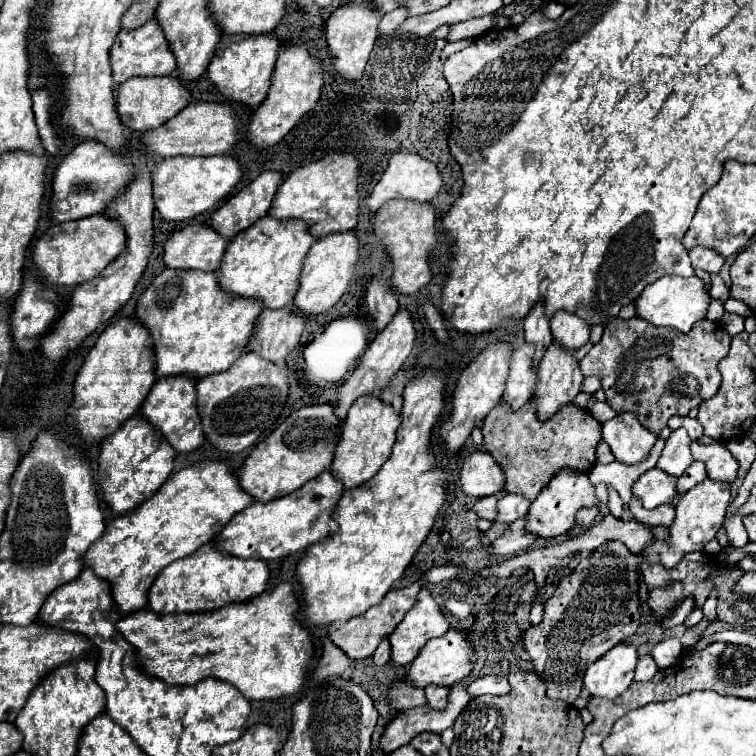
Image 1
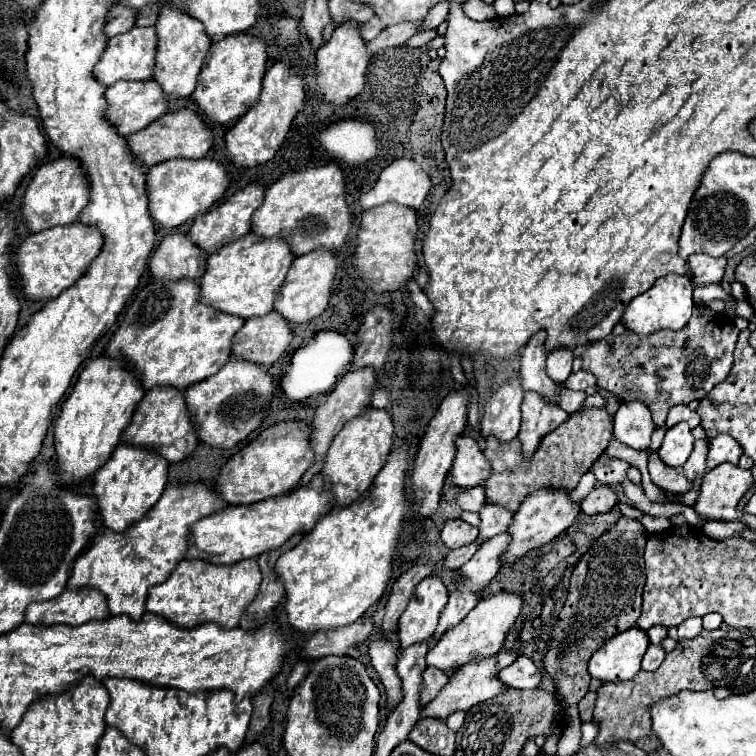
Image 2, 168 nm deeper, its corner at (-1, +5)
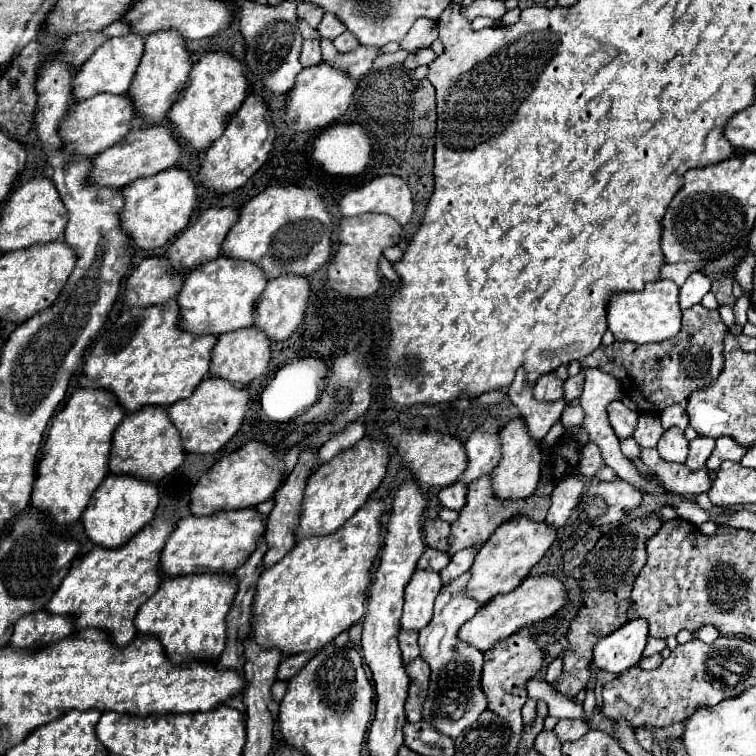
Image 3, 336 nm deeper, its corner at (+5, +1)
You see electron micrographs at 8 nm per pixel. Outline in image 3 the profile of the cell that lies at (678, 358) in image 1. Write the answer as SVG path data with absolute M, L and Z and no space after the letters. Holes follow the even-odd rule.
M702 304L684 310L680 332L658 344L632 344L632 342L614 342L610 346L600 346L580 364L586 368L600 368L618 378L618 382L628 388L628 396L638 404L644 414L660 414L672 404L684 402L690 392L712 384L722 372L724 364L724 336L728 328L722 324L718 310L708 310Z

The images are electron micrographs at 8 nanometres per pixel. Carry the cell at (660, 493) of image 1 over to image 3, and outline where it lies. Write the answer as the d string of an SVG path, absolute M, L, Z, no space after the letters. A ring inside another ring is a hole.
M640 448L642 462L656 472L658 480L666 486L666 490L676 494L702 494L712 488L712 478L706 466L698 470L690 470L684 464L670 464L658 456L656 448Z

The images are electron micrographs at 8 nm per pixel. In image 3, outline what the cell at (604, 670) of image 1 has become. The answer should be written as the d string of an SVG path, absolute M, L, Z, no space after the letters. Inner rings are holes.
M644 618L626 622L616 632L604 636L594 648L594 664L600 670L622 674L636 666L648 640L648 622Z

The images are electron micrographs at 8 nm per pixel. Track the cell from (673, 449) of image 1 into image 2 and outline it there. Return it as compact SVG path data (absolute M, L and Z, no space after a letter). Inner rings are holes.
M680 422L680 424L668 428L668 432L664 436L664 442L658 450L658 456L662 458L664 464L668 464L672 468L678 468L692 454L692 446L694 446L694 436L692 436L688 424Z

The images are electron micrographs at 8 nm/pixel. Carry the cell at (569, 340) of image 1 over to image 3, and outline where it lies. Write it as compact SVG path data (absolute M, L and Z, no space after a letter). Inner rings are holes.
M548 374L548 376L540 376L540 380L534 386L534 398L538 402L556 402L560 398L564 398L564 390L562 390L562 380L556 378L556 374Z

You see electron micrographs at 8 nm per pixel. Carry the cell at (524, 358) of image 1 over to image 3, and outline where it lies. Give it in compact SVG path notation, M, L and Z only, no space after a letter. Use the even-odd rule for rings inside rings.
M490 418L484 426L472 432L472 436L466 442L466 456L468 466L460 476L462 484L470 484L496 468L500 460L500 432L498 422Z

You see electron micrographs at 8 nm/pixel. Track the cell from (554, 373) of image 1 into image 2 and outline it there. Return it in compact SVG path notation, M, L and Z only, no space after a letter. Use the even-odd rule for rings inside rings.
M534 390L526 392L522 402L522 426L518 434L524 446L524 456L530 456L542 436L546 436L552 428L558 428L566 418L568 412L564 412L556 402L546 402L546 398Z

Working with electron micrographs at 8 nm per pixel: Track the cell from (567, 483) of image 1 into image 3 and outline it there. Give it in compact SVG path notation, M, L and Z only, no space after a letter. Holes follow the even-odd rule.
M518 516L504 522L492 532L490 540L476 554L474 564L470 568L472 578L468 582L466 594L474 598L480 606L486 606L496 594L512 592L528 576L532 566L540 562L540 558L546 554L554 540L556 530L550 528L546 522L530 522L526 520L526 516Z

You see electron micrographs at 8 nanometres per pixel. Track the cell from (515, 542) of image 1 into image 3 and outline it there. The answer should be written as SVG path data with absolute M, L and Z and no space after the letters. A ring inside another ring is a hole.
M470 572L452 580L452 586L444 586L440 590L436 604L434 604L434 616L428 628L424 628L424 632L420 632L420 638L418 638L420 656L428 662L432 670L428 696L422 704L422 718L430 722L434 730L450 738L458 738L488 708L488 700L480 684L484 654L478 648L458 638L462 624L468 622L478 610L476 602L466 596L468 576Z

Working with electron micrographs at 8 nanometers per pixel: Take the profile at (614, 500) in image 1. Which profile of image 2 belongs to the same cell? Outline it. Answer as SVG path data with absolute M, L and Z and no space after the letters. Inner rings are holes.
M602 454L600 460L596 460L590 470L594 472L594 476L598 478L600 484L618 486L618 484L622 484L622 480L626 480L626 470L628 468L630 468L630 464L626 464L624 460L610 458L610 456Z

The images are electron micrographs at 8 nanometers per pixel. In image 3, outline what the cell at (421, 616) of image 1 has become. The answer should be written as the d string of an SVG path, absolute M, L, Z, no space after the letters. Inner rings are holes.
M426 568L416 570L404 592L404 614L402 628L404 630L422 630L432 618L432 606L442 588L442 580L438 572Z

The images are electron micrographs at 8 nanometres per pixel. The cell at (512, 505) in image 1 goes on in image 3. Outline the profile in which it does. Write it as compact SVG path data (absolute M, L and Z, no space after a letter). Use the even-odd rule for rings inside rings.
M466 548L466 550L456 552L456 556L452 556L450 564L448 564L444 570L440 570L442 584L446 586L446 584L450 584L454 578L458 578L460 574L468 572L468 570L470 570L470 566L472 566L474 556L476 556L476 550L468 550L468 548Z

